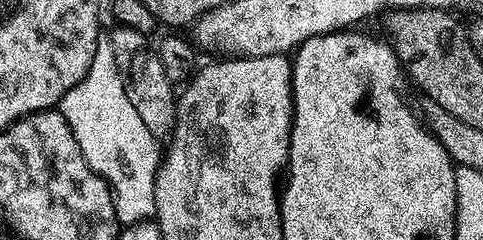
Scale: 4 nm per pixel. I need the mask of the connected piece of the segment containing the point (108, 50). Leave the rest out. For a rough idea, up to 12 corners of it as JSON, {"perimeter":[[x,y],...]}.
{"perimeter":[[108,38],[59,110],[92,171],[158,140],[127,101]]}

